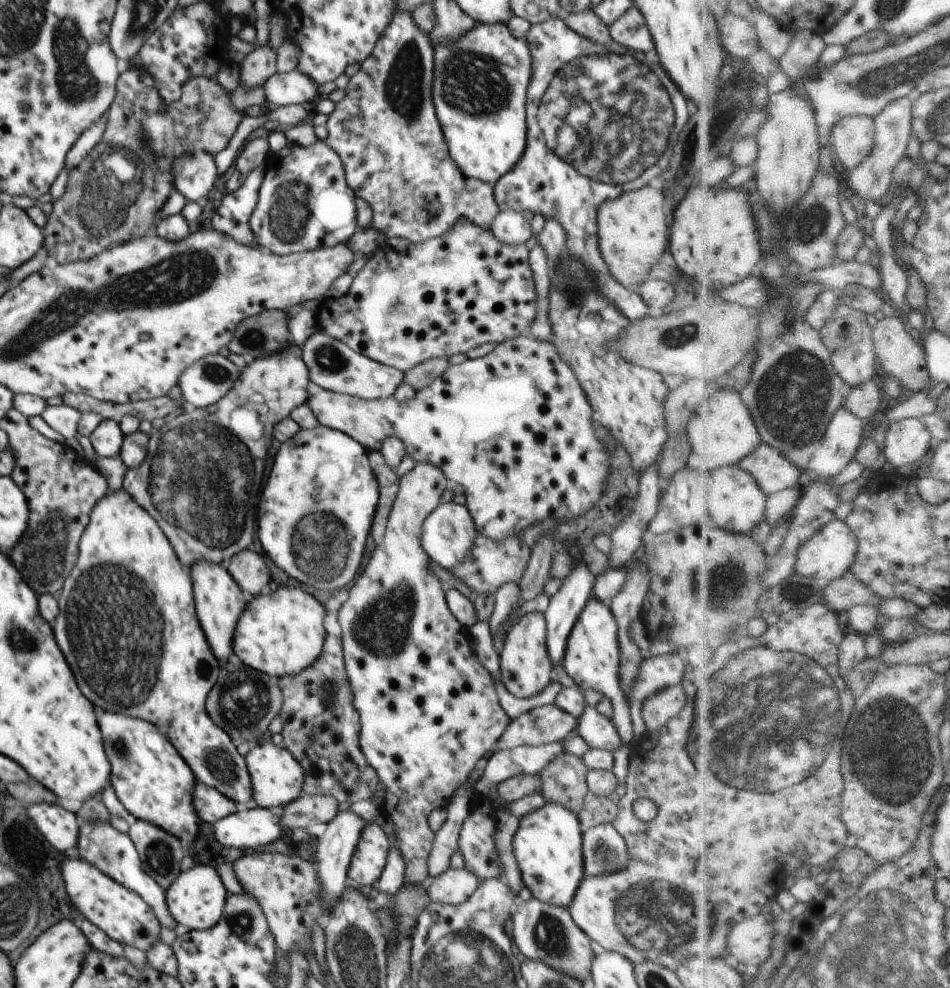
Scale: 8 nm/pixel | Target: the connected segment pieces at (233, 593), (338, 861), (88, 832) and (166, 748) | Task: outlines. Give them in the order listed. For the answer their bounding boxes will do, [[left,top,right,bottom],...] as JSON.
[[190,561,248,661],[314,811,367,912],[75,821,176,928],[96,710,203,847]]

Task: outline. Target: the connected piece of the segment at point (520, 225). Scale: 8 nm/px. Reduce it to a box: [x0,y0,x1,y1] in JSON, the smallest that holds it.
[489,209,533,246]

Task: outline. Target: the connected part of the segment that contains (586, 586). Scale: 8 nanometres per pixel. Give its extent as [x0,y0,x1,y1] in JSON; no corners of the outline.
[544,561,595,667]

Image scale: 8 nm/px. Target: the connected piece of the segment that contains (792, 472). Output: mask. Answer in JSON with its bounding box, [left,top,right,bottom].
[739,442,804,495]

